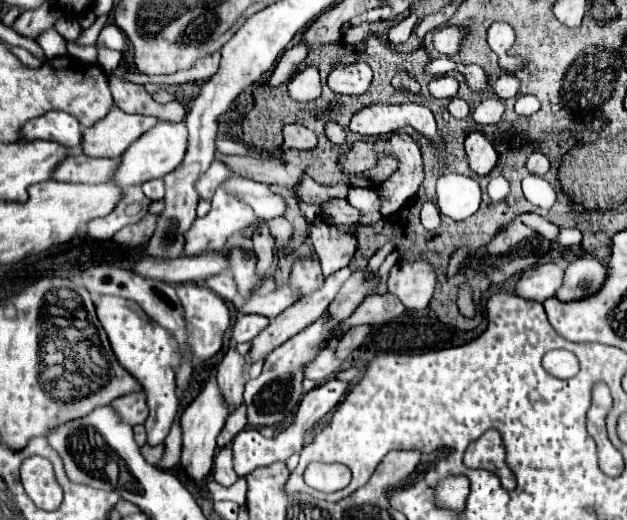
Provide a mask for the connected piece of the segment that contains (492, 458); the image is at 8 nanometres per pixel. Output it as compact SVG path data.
M488 430L488 434L484 434L482 438L478 438L466 448L464 464L468 468L484 468L496 474L500 478L502 488L510 492L516 486L516 478L506 466L504 456L506 456L506 450L504 450L500 434L496 430Z

